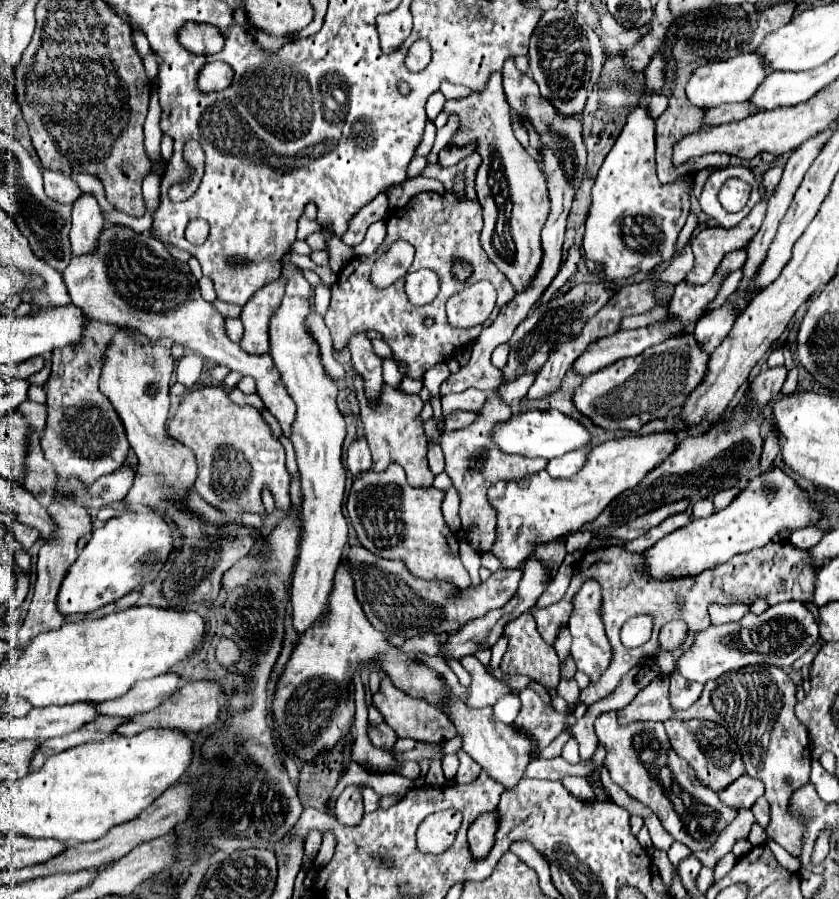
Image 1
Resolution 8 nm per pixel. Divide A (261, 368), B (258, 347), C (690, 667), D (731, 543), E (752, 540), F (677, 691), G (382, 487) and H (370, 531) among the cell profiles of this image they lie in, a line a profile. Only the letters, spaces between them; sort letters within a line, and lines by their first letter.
A
B
C
D E
F
G H

